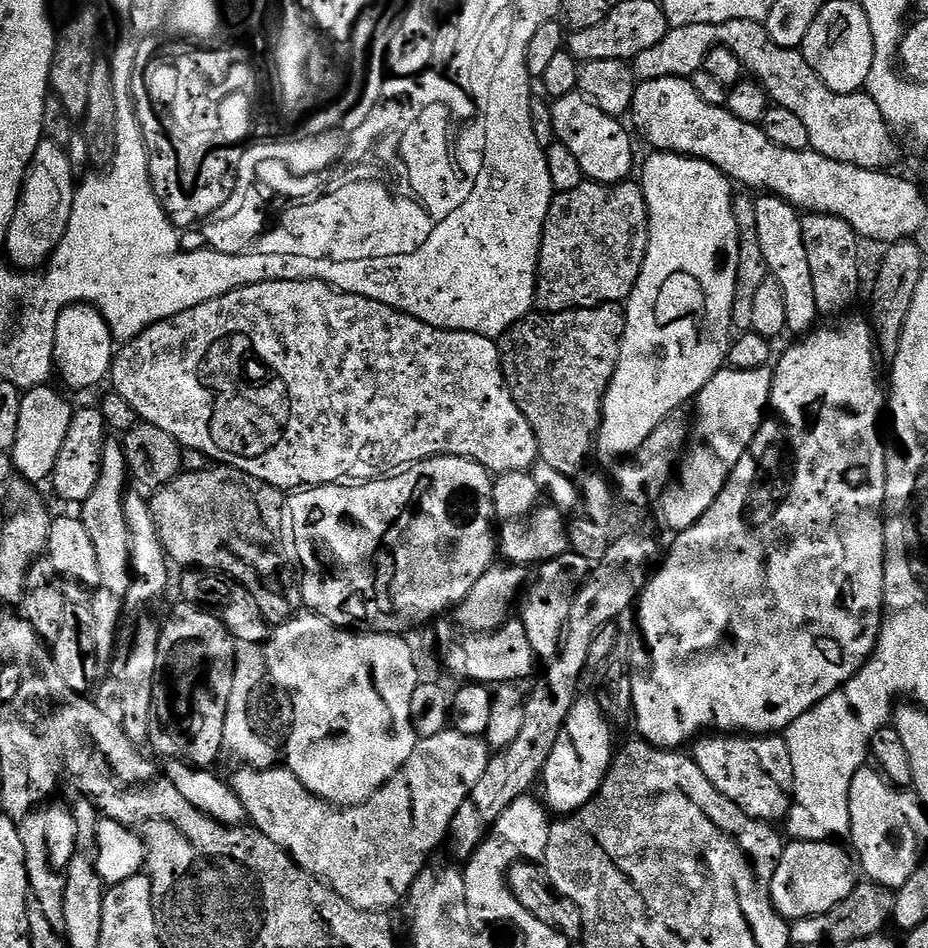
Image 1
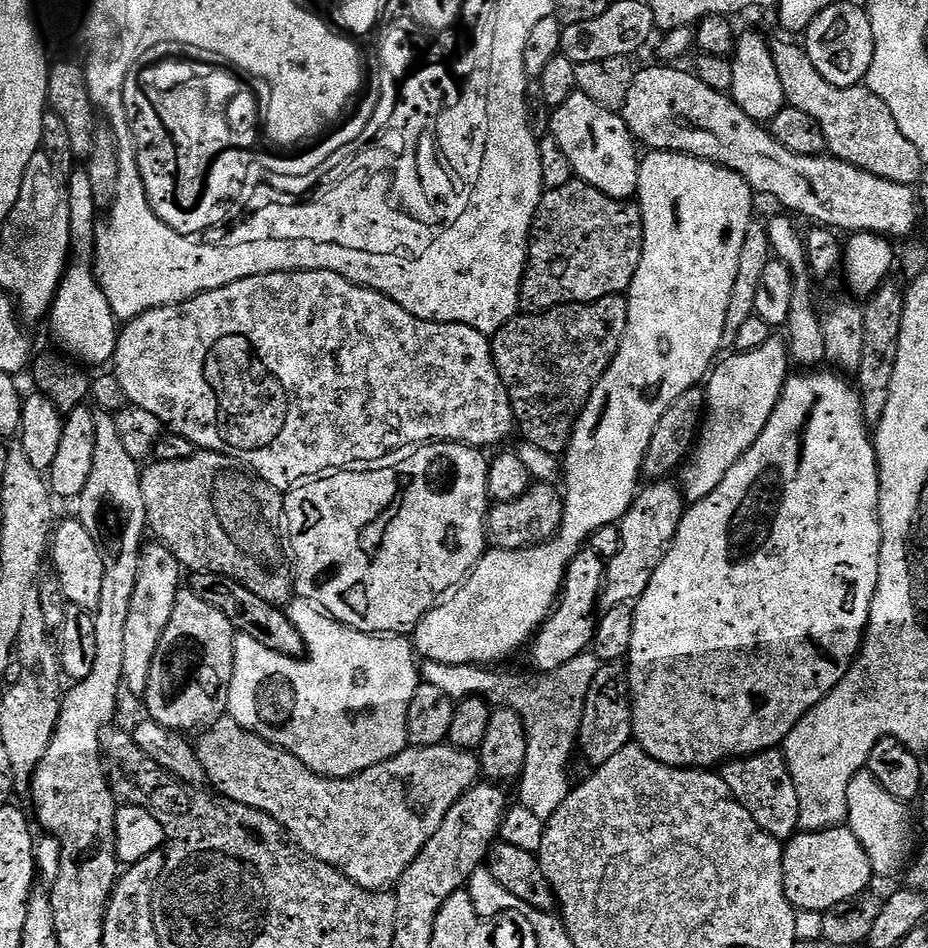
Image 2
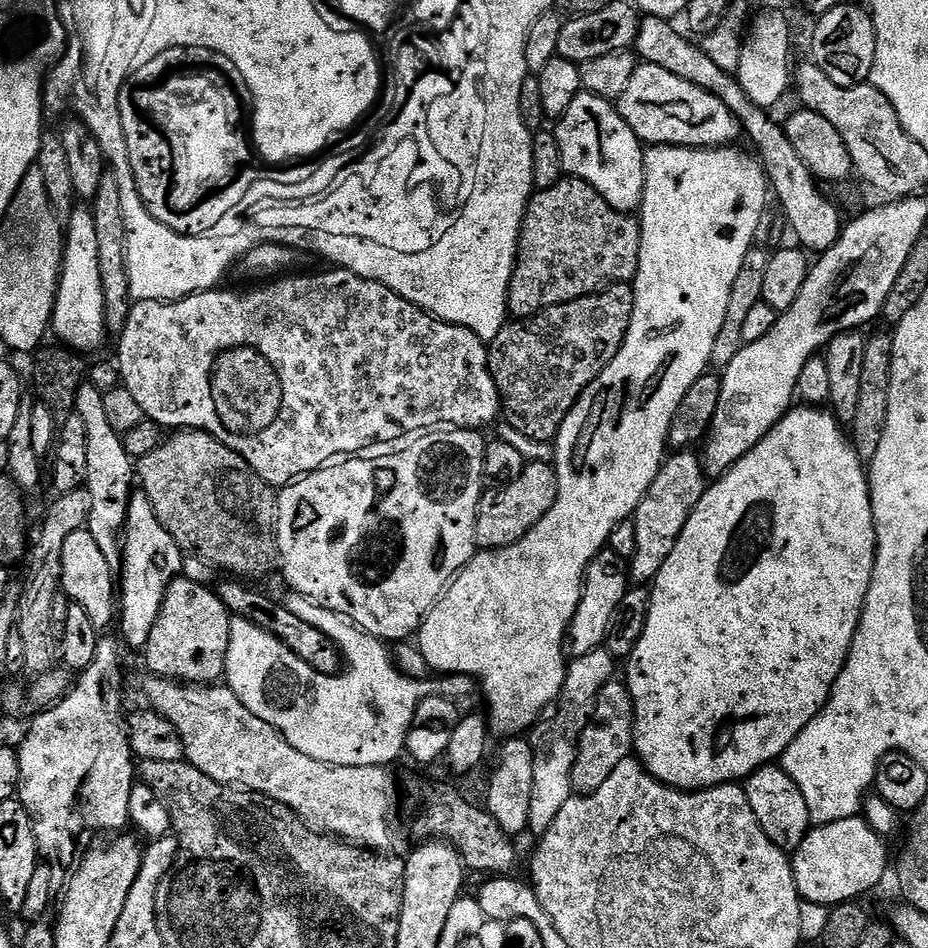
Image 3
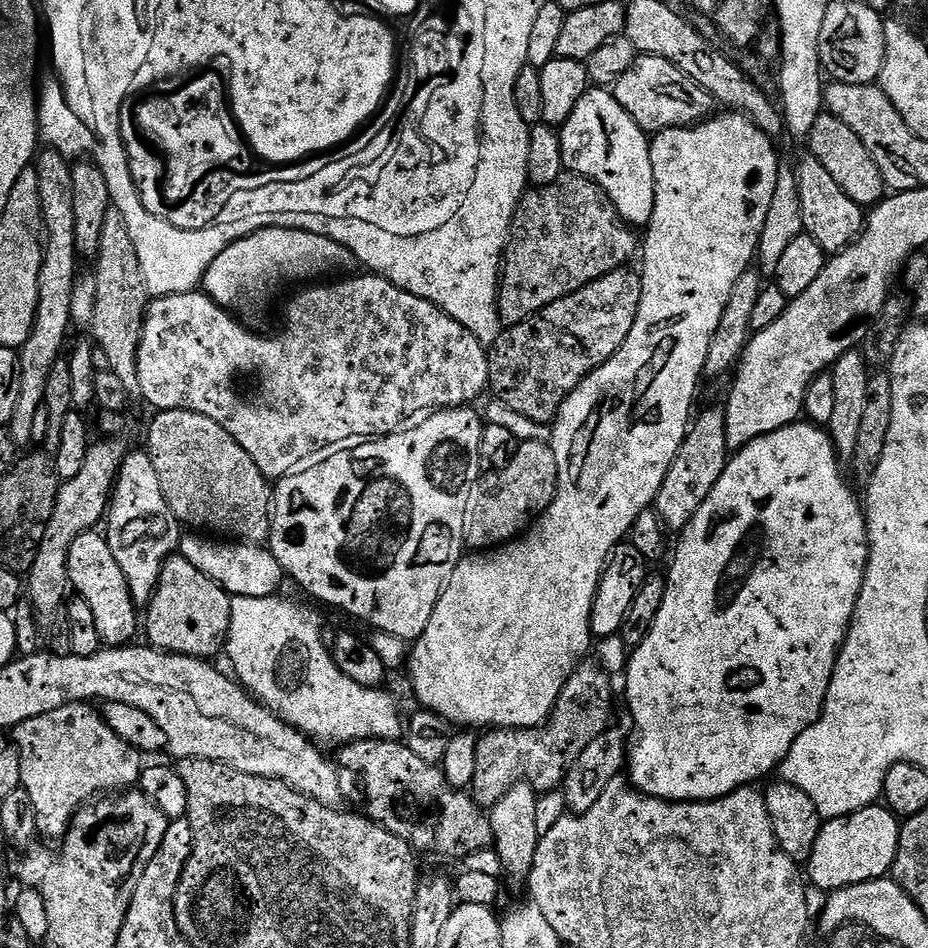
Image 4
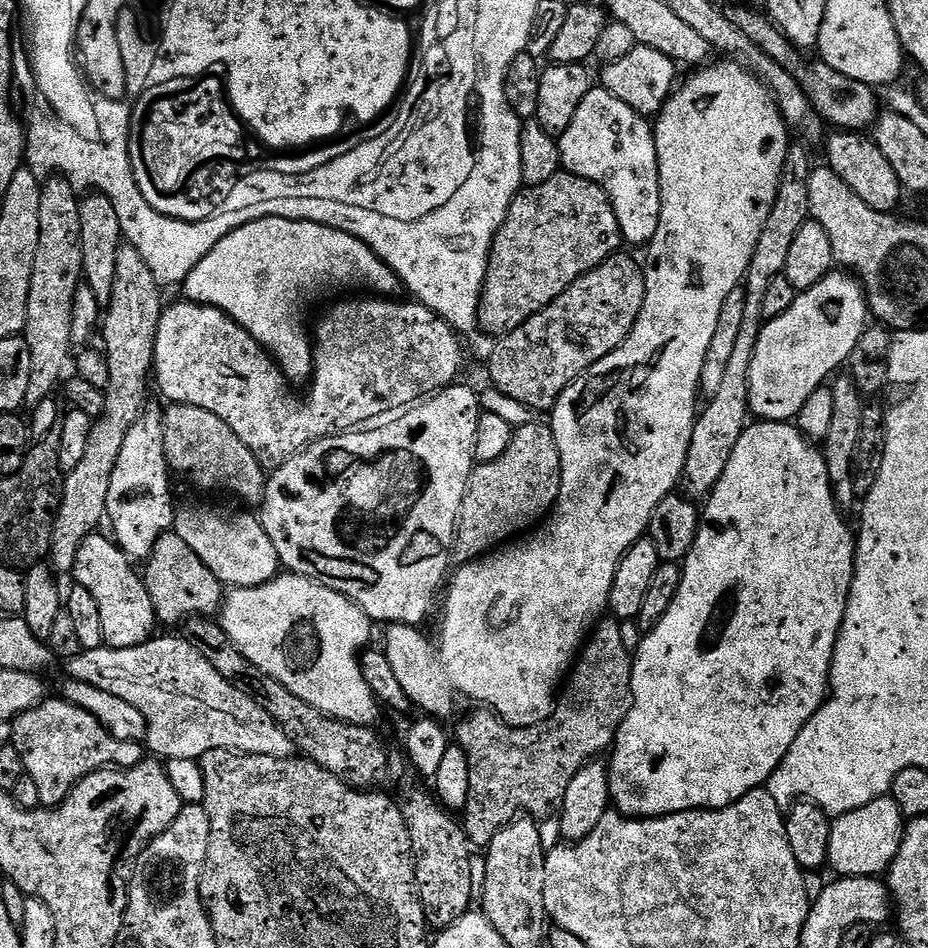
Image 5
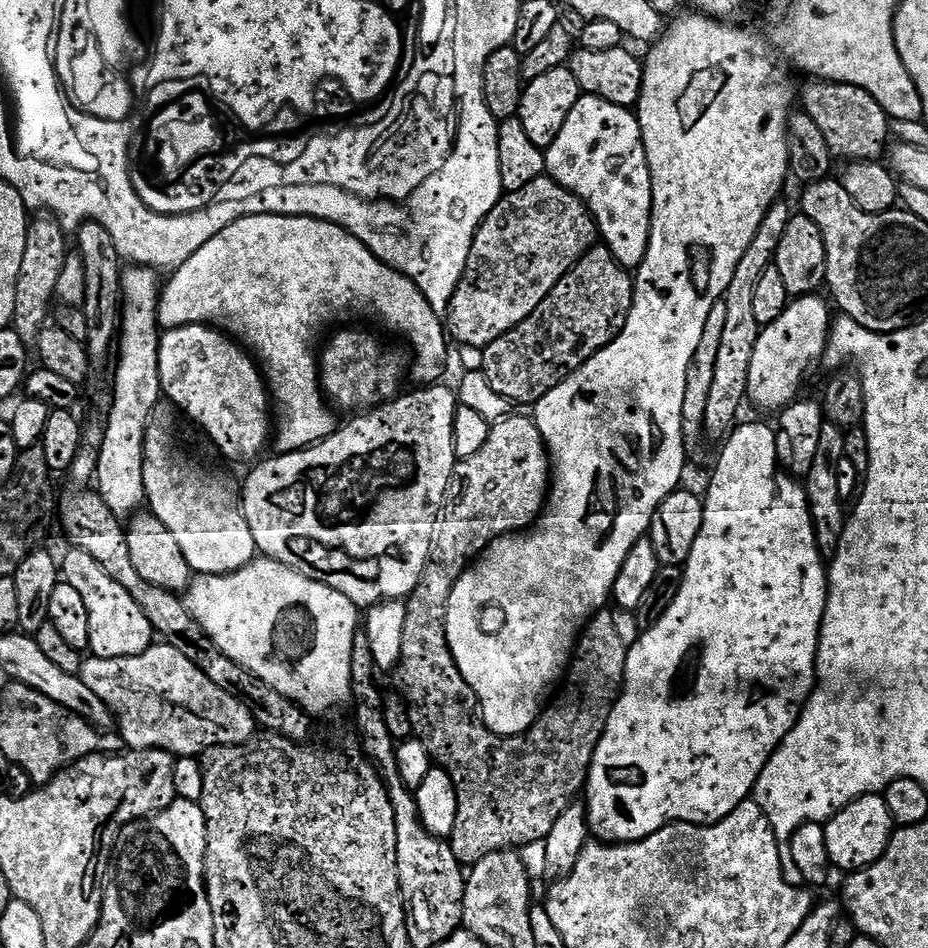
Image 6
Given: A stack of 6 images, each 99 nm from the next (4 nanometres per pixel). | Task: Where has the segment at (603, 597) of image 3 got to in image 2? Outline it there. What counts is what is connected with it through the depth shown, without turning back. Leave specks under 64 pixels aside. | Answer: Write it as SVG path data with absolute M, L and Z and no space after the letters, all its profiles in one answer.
M591 546L581 550L570 562L556 607L530 641L533 664L531 667L537 673L552 673L570 659L577 658L591 649L596 633L598 609L601 607L600 594L604 591L605 567L606 562Z

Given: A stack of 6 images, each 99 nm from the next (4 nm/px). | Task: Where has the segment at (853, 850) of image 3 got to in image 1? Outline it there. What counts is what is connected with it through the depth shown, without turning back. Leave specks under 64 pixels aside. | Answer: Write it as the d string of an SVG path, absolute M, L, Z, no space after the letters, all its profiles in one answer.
M792 840L785 847L772 879L772 904L779 916L789 922L808 920L811 916L823 918L842 902L842 898L850 898L858 883L858 864L853 853L842 845L827 840Z

